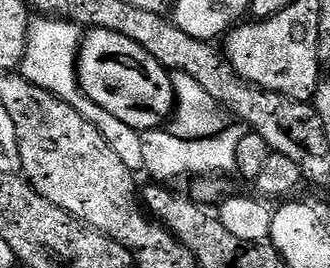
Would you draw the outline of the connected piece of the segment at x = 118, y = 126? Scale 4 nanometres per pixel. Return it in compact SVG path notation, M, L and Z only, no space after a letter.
M39 16L36 19L36 22L34 19L27 28L27 47L21 67L23 78L29 80L37 88L45 88L45 92L49 92L60 98L65 104L69 104L69 108L73 108L89 124L93 124L93 128L97 128L97 132L101 132L101 136L109 144L109 148L113 148L113 152L117 152L117 156L121 156L121 164L125 164L132 172L142 171L144 157L141 153L140 131L129 128L129 124L121 124L121 120L117 120L117 116L109 116L109 112L105 112L105 108L93 104L93 100L89 100L82 88L79 87L77 67L81 41L80 27L63 18Z

